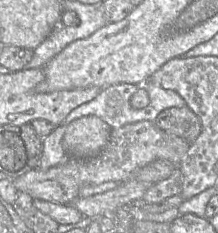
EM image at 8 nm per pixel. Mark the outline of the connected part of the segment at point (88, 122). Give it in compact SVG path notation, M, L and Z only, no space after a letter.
M85 116L66 126L63 148L70 157L88 159L107 145L112 128L97 116Z

